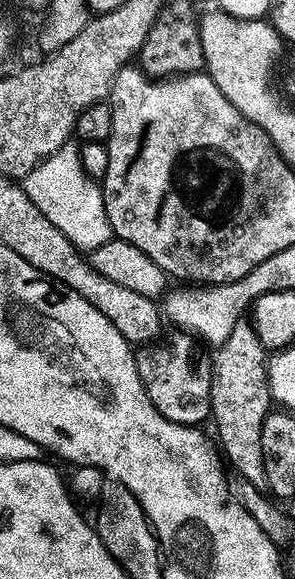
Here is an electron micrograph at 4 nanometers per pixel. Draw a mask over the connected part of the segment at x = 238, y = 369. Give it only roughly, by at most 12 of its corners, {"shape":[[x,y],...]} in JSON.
{"shape":[[239,320],[213,353],[211,416],[234,472],[267,489],[268,350]]}

